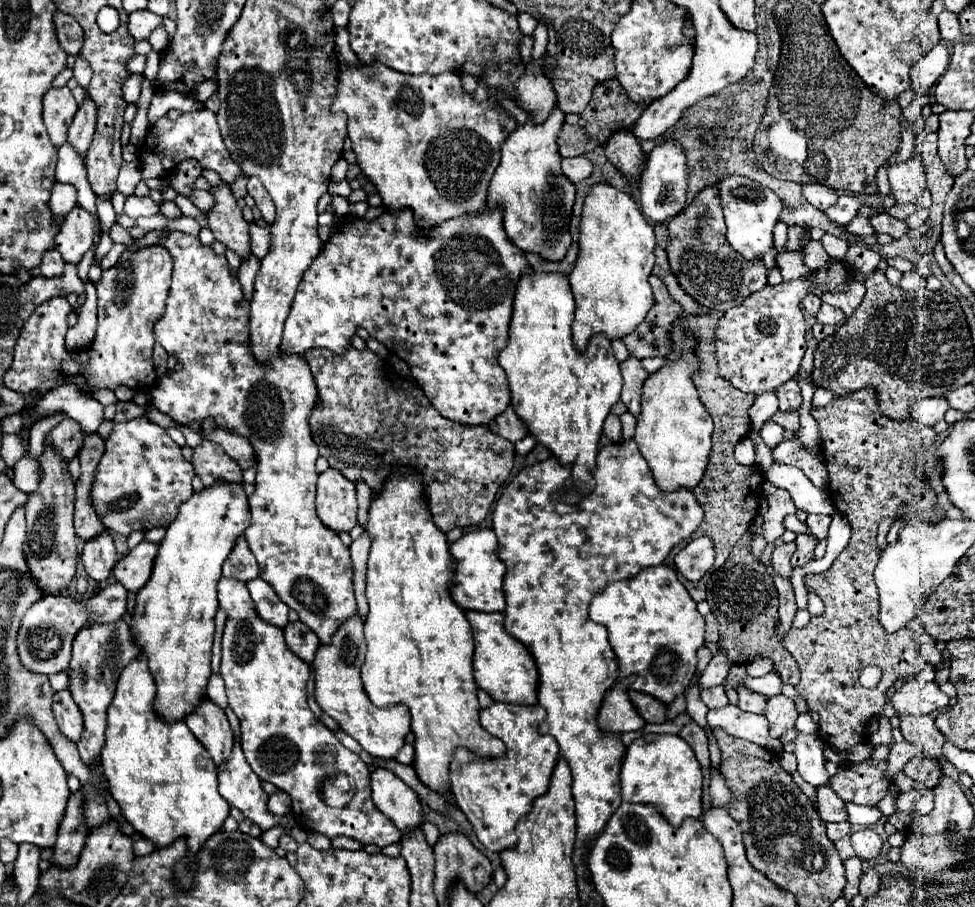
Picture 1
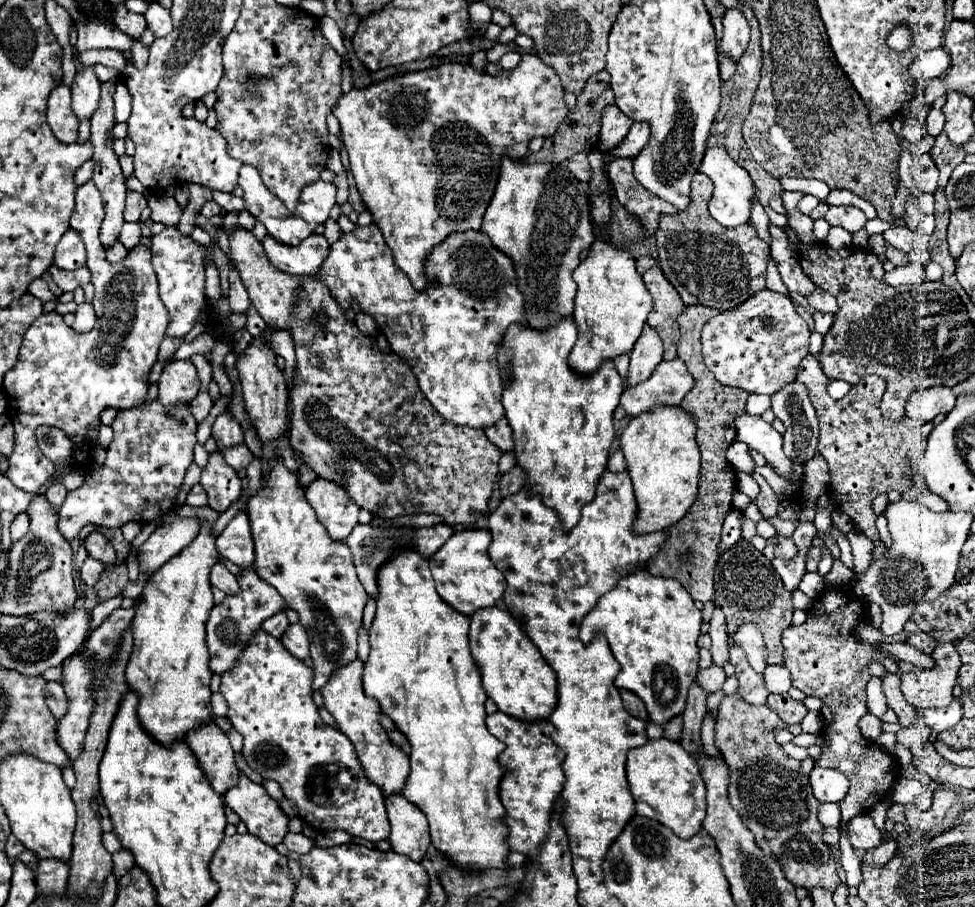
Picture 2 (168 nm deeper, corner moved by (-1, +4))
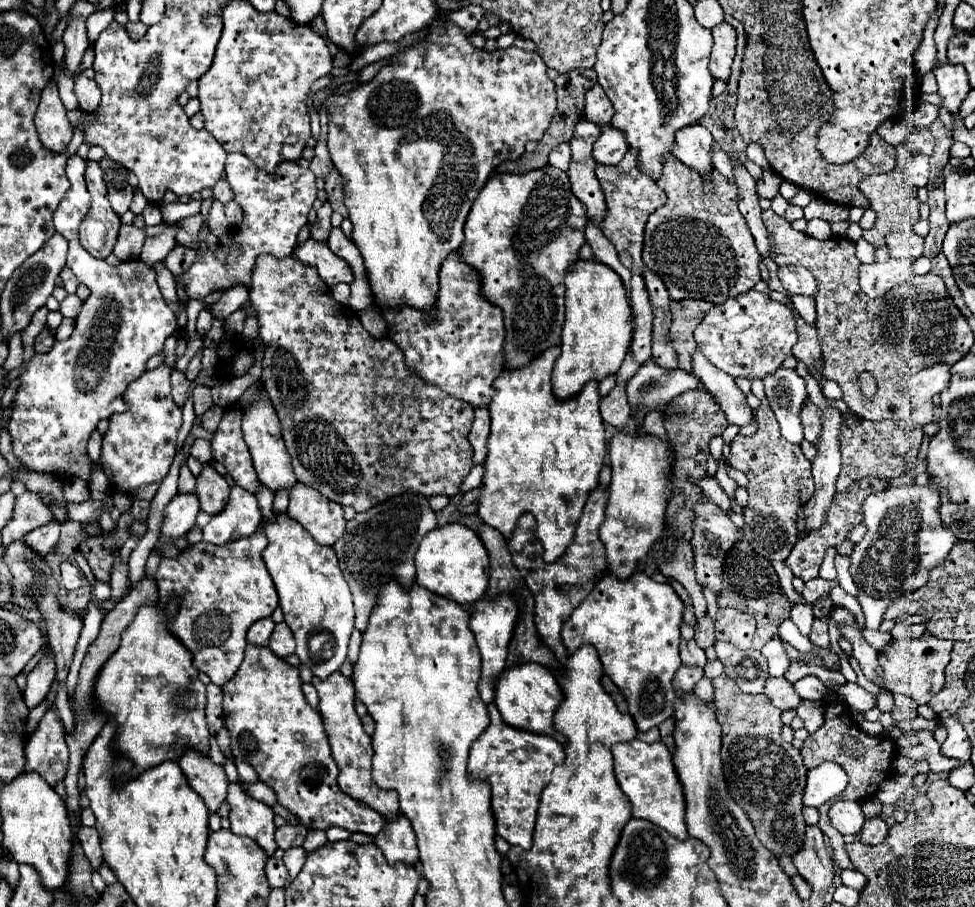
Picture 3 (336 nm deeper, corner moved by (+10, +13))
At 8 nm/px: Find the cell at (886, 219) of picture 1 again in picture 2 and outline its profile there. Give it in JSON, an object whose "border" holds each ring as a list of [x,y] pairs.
{"border":[[[895,226],[895,228],[891,228],[891,230],[887,230],[885,234],[883,234],[883,238],[891,244],[891,246],[895,246],[895,248],[899,248],[899,250],[903,250],[903,252],[913,252],[915,250],[915,232],[913,230],[909,230],[907,226]]]}

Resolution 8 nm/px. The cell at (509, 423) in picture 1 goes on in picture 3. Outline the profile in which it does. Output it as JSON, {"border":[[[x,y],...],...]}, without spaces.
{"border":[[[476,409],[474,411],[474,423],[472,423],[472,431],[470,431],[470,443],[474,447],[474,463],[484,463],[488,449],[488,435],[490,435],[490,415],[488,409]]]}

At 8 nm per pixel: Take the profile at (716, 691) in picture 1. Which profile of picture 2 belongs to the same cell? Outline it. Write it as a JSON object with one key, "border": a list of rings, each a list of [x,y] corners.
{"border":[[[713,664],[713,666],[705,668],[705,670],[699,670],[697,682],[707,692],[717,692],[717,690],[721,690],[721,686],[725,682],[725,672],[723,672],[723,668],[719,668],[719,666]]]}

